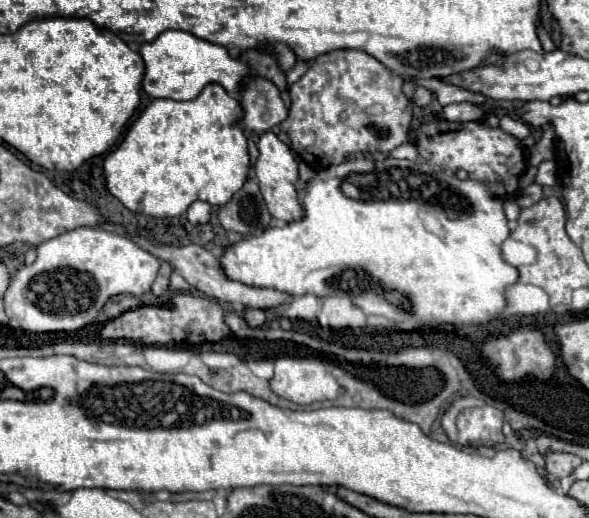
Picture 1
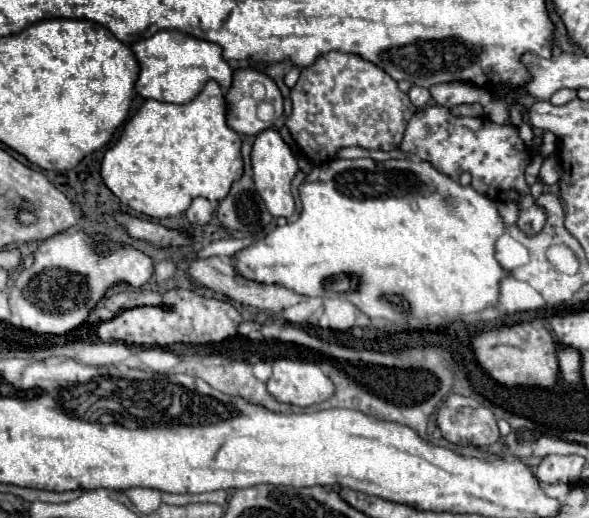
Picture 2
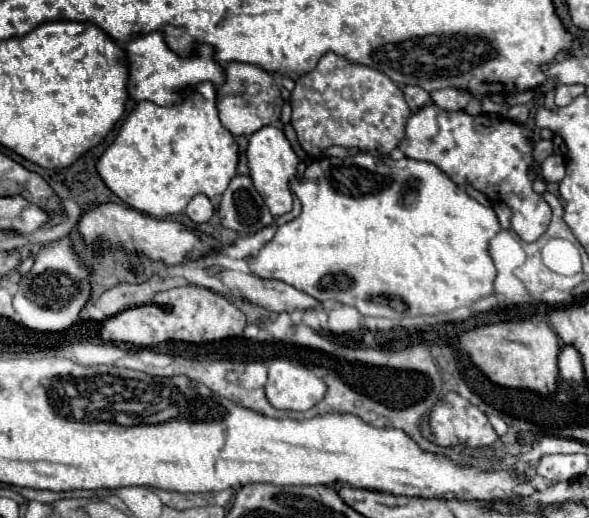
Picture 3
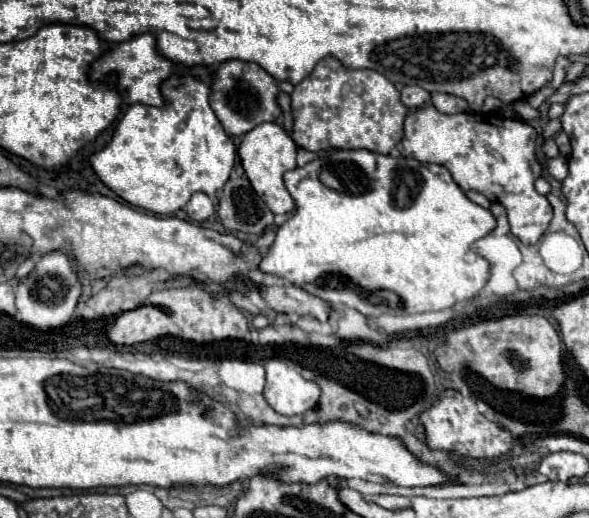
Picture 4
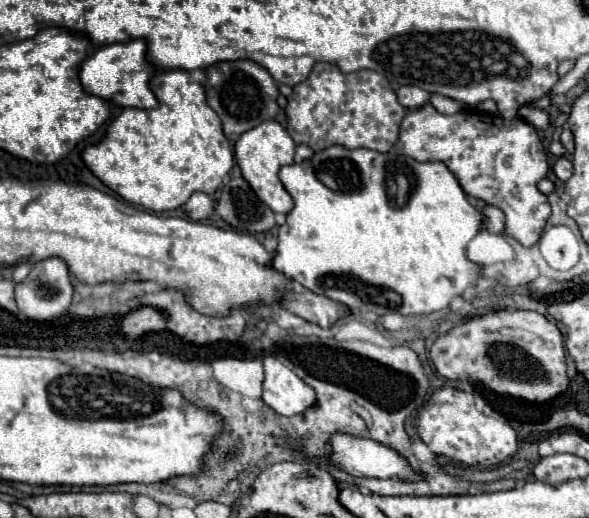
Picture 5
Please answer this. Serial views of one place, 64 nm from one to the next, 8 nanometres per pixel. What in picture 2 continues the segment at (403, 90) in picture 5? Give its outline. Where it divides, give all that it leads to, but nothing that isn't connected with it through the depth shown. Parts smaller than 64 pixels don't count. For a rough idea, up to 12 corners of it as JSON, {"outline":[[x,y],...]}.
{"outline":[[412,86],[408,98],[416,108],[430,102],[426,88]]}

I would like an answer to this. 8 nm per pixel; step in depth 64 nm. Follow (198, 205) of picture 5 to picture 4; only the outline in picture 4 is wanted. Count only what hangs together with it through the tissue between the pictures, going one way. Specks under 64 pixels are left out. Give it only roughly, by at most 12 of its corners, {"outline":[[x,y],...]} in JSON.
{"outline":[[192,194],[186,210],[190,220],[202,222],[214,214],[206,194]]}

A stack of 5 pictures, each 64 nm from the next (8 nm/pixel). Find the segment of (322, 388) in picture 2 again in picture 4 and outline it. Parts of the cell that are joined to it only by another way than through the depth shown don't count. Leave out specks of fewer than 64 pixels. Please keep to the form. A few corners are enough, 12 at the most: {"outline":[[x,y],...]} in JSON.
{"outline":[[270,358],[264,398],[278,414],[304,414],[320,388]]}

